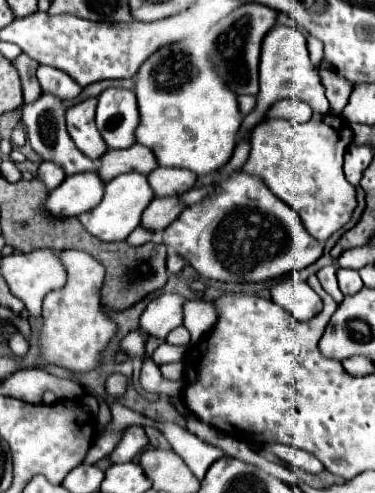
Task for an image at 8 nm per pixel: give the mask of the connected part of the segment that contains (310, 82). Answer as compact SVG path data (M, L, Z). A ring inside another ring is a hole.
M276 25L276 27L264 37L264 43L262 43L258 105L256 105L256 109L254 109L250 115L246 115L238 139L242 139L242 137L264 117L264 113L268 111L268 107L270 107L274 101L284 99L284 97L298 97L298 99L310 103L312 109L314 109L316 113L322 113L322 115L328 113L328 109L330 109L330 103L328 103L328 99L324 97L324 85L322 85L322 81L320 81L318 67L310 61L308 47L306 47L306 37L304 37L300 31L292 29L292 27Z

